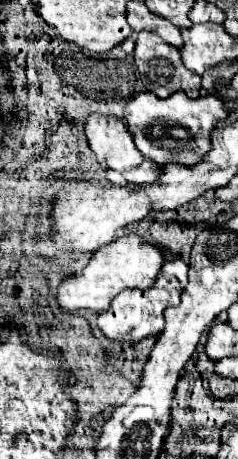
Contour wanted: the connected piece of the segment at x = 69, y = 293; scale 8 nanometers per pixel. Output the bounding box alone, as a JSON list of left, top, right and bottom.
[55,234,163,314]

